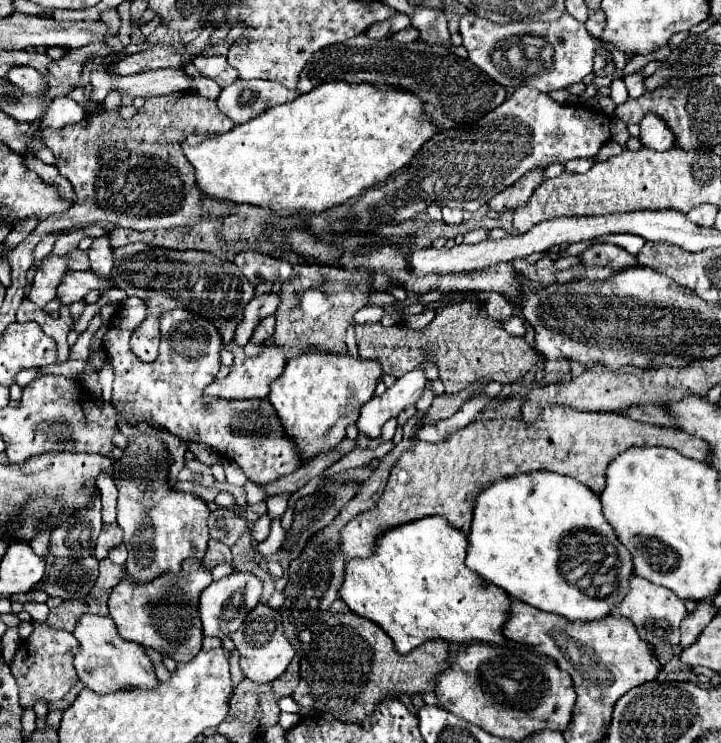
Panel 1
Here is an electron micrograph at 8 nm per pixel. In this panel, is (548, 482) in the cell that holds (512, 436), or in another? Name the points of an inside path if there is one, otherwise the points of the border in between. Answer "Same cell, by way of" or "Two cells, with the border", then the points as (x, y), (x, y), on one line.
Two cells, with the border (484, 489), (495, 481), (517, 476), (521, 473), (550, 471), (576, 479), (599, 496)

